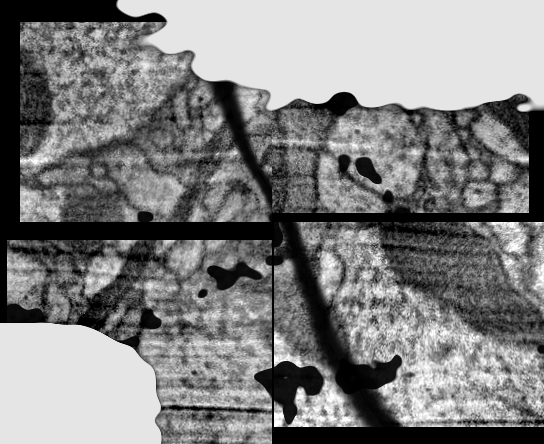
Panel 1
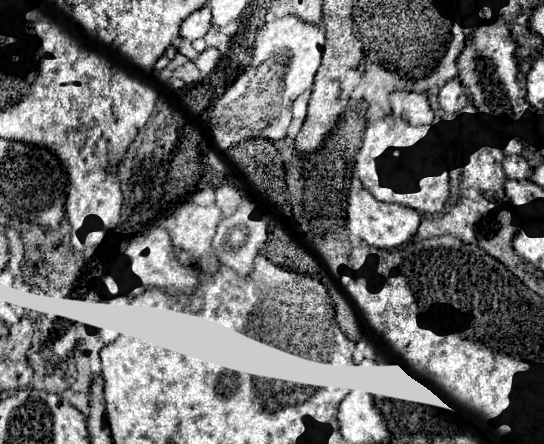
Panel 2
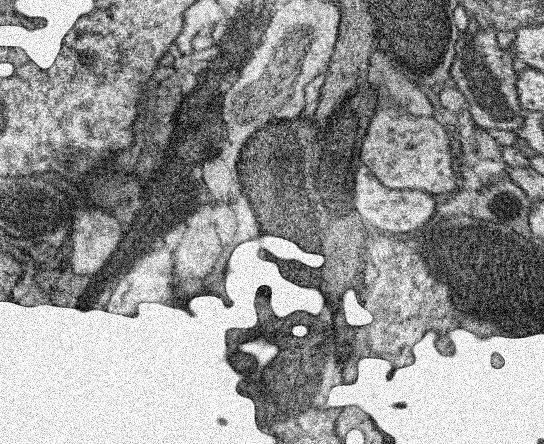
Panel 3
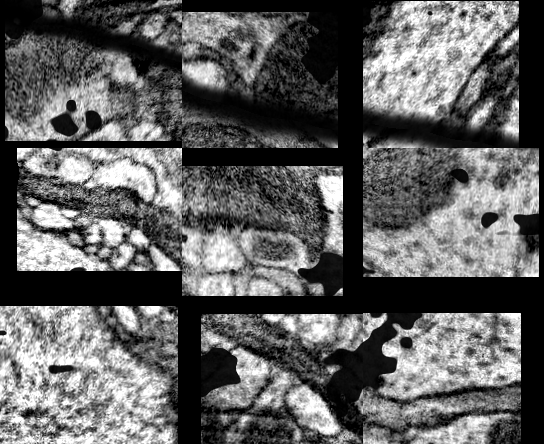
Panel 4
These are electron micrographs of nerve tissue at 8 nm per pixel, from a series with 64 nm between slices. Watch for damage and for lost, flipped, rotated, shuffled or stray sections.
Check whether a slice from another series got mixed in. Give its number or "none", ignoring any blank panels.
none

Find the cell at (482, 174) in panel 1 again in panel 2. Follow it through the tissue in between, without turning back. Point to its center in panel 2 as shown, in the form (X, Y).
(516, 167)

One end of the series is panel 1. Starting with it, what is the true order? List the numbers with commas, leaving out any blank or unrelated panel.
1, 4, 3, 2

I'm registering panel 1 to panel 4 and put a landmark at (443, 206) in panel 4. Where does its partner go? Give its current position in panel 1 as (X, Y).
(286, 356)

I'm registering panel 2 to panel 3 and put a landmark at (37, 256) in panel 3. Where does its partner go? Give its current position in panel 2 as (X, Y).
(33, 238)

